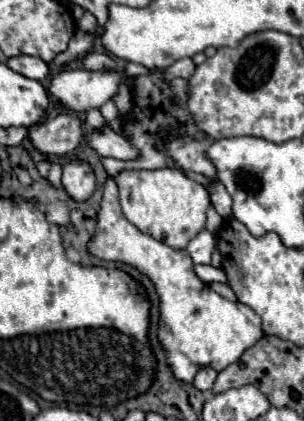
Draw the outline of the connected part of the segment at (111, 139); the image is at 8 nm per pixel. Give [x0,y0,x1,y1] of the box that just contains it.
[89,128,141,160]

